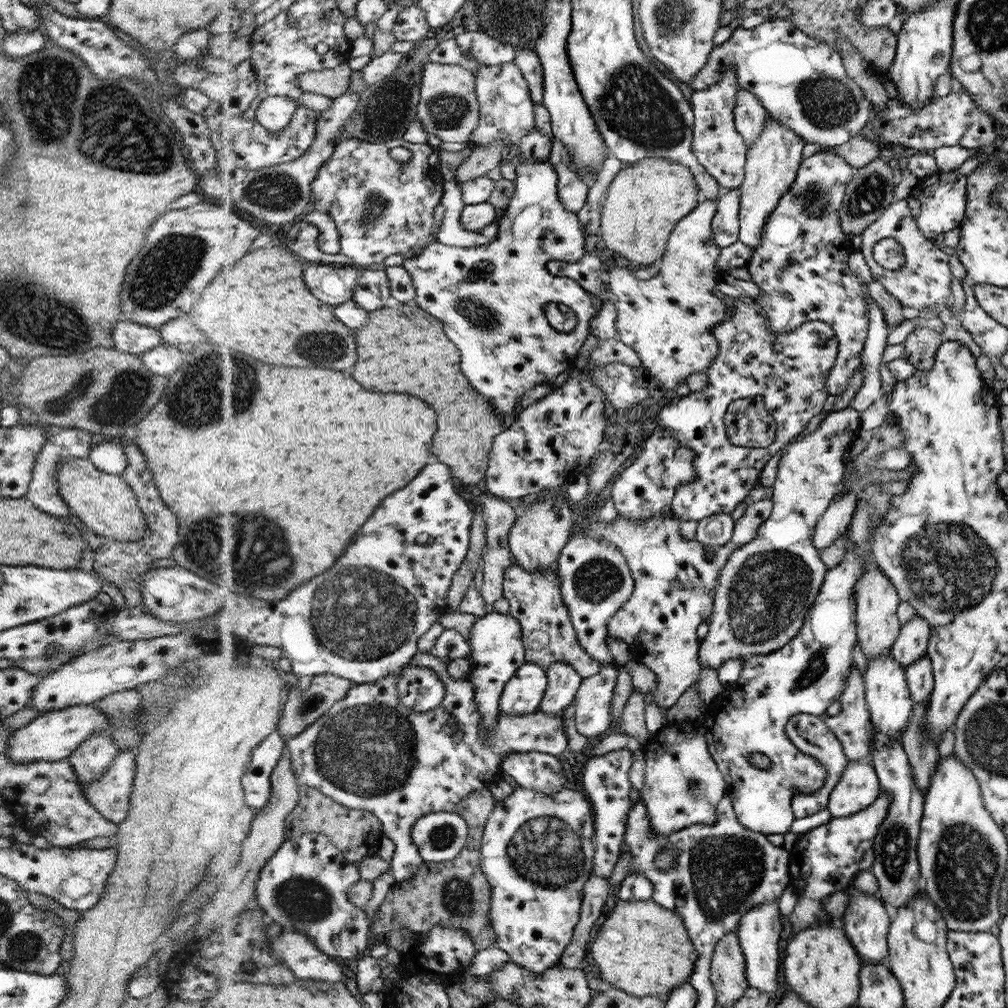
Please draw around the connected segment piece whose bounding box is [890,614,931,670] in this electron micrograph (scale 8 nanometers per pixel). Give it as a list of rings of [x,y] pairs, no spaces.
[[[915,614],[905,625],[901,626],[901,632],[890,652],[906,670],[912,661],[927,654],[930,637],[930,625],[921,615]]]

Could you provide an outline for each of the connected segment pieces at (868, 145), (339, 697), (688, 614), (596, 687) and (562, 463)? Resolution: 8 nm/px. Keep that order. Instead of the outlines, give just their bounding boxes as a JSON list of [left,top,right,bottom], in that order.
[[804,135,883,170],[280,674,355,736],[570,499,773,710],[574,663,619,738],[486,339,642,502]]

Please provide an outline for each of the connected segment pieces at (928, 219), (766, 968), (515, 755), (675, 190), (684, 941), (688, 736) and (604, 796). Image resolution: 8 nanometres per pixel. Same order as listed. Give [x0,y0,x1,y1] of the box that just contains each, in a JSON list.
[[906,171,968,240],[738,899,782,998],[502,751,567,795],[599,158,699,267],[589,900,698,997],[640,726,727,836],[582,749,634,881]]

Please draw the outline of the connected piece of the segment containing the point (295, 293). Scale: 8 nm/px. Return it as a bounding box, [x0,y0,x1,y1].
[190,246,358,368]

